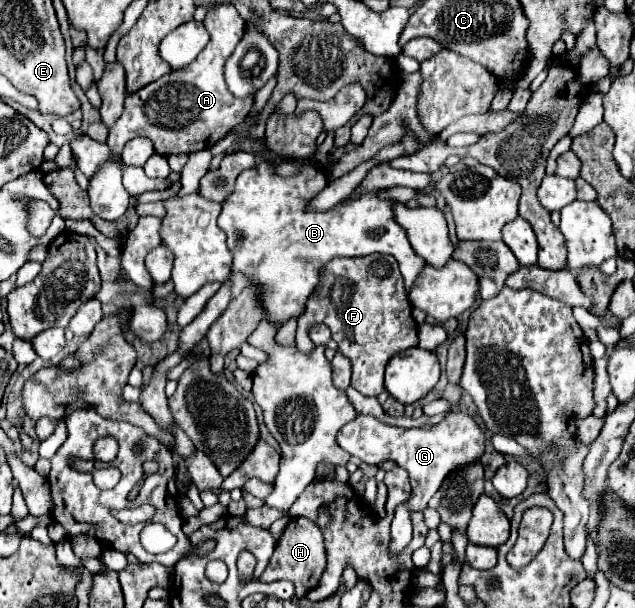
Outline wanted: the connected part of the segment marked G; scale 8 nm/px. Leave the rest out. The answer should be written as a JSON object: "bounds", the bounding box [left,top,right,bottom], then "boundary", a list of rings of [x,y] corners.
{"bounds":[338,412,484,556],"boundary":[[[450,412],[438,426],[432,430],[420,430],[420,428],[398,428],[380,422],[378,418],[370,414],[358,414],[352,422],[348,422],[338,432],[338,444],[352,456],[360,458],[366,464],[380,464],[384,460],[394,460],[398,466],[402,466],[410,474],[412,494],[406,506],[400,506],[396,510],[396,516],[392,520],[390,528],[390,544],[388,550],[392,556],[400,554],[408,542],[412,540],[412,526],[410,526],[410,510],[424,510],[428,506],[428,500],[432,494],[440,488],[442,480],[452,472],[454,468],[460,468],[468,462],[474,462],[484,452],[484,434],[480,426],[466,414],[454,414]]]}

